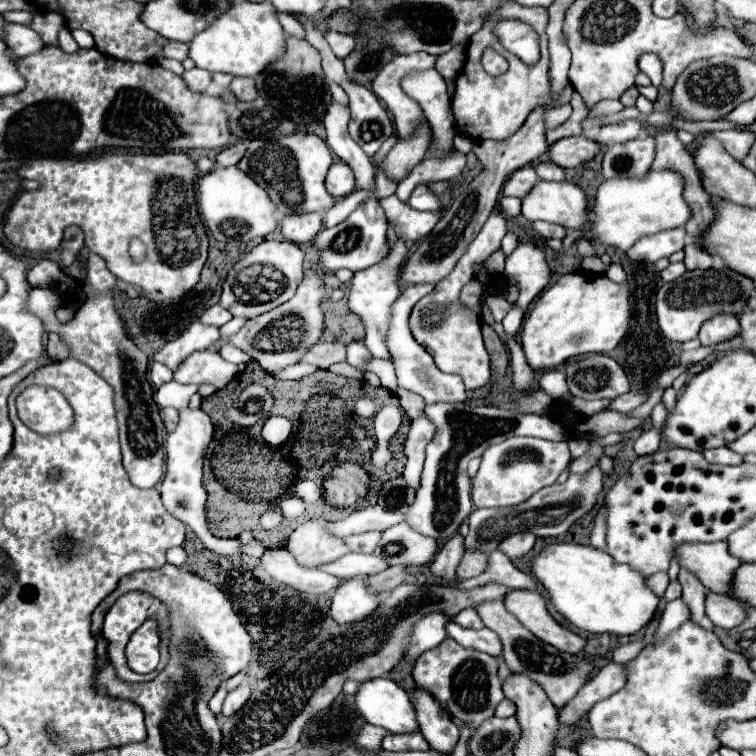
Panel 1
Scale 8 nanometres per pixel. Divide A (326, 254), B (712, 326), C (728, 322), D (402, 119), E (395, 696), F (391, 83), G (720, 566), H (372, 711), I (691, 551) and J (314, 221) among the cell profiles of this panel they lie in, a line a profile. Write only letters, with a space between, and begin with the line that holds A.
A
B C
D F
E H
G I
J

